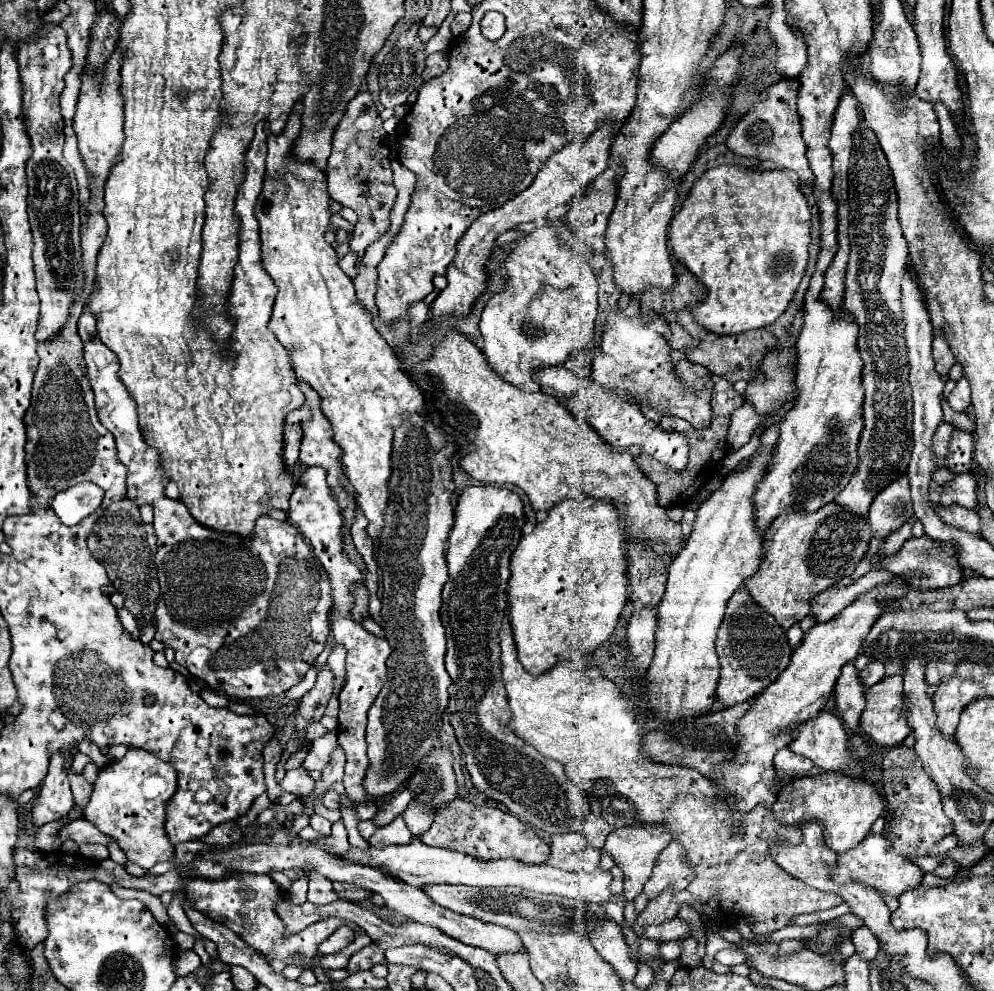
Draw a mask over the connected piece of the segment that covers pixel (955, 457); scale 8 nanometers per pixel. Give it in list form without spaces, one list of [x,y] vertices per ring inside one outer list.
[[[954,427],[948,449],[950,449],[950,453],[944,459],[944,467],[948,467],[952,473],[968,471],[972,455],[974,455],[974,437],[972,437],[972,433]]]

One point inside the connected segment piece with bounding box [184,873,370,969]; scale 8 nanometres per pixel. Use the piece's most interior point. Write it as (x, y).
(245, 903)

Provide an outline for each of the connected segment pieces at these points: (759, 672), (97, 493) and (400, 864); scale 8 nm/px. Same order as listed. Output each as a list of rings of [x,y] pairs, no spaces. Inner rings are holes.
[[[740,587],[728,601],[726,615],[718,629],[716,653],[720,659],[720,679],[716,687],[716,697],[722,707],[732,707],[760,695],[776,677],[788,667],[792,647],[786,633],[760,605],[752,603],[748,591]]]
[[[80,483],[68,491],[56,493],[52,507],[64,525],[76,525],[86,515],[94,513],[102,503],[104,491],[94,483]]]
[[[414,839],[408,845],[390,845],[384,849],[370,847],[368,851],[360,851],[350,847],[350,851],[344,855],[344,859],[352,863],[362,865],[380,865],[386,871],[390,871],[394,877],[404,879],[406,883],[412,883],[412,887],[424,887],[432,883],[448,883],[448,885],[470,885],[470,887],[504,887],[504,885],[516,885],[522,889],[548,893],[548,895],[562,895],[570,899],[584,899],[592,903],[606,903],[610,899],[610,881],[612,875],[608,871],[594,871],[594,873],[570,873],[556,867],[550,867],[546,863],[524,863],[518,859],[494,859],[494,861],[482,861],[466,853],[456,853],[450,849],[440,847],[428,847],[422,841]]]

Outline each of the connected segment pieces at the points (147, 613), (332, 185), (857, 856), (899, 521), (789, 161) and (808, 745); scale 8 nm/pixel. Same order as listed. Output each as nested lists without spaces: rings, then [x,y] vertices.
[[[124,497],[120,503],[112,503],[108,511],[104,511],[102,517],[94,523],[90,535],[88,535],[88,547],[100,563],[104,563],[104,569],[108,573],[110,583],[118,593],[124,595],[124,609],[128,609],[136,621],[144,619],[144,623],[138,623],[140,629],[140,641],[148,645],[154,639],[156,629],[156,599],[160,597],[160,585],[156,579],[156,533],[150,523],[144,523],[140,517],[140,509],[136,503],[132,503],[128,497]]]
[[[360,91],[348,103],[344,119],[340,121],[334,133],[332,145],[334,145],[332,155],[328,159],[328,193],[334,201],[338,201],[344,207],[350,207],[358,215],[358,221],[354,223],[354,237],[350,241],[350,249],[356,255],[358,267],[366,247],[388,231],[390,227],[388,215],[396,201],[396,187],[392,183],[386,131],[382,127],[382,119],[368,91]]]
[[[870,833],[854,849],[846,851],[842,855],[842,859],[838,861],[838,865],[832,867],[832,879],[836,879],[836,883],[864,883],[864,885],[874,887],[876,891],[884,891],[892,897],[898,897],[908,889],[920,887],[922,877],[924,877],[924,873],[920,871],[918,865],[914,865],[912,861],[908,861],[902,855],[898,855],[896,851],[892,851],[892,845],[888,843],[888,839],[884,835],[874,835],[874,833]]]
[[[902,477],[896,483],[888,485],[884,491],[880,491],[880,495],[874,499],[868,515],[872,537],[886,539],[890,533],[898,531],[912,515],[914,511],[910,485],[908,479]]]
[[[780,79],[774,85],[768,87],[768,97],[758,101],[730,131],[726,145],[736,155],[746,157],[758,157],[774,161],[776,165],[784,169],[798,171],[798,177],[802,183],[812,181],[810,165],[806,159],[806,143],[802,139],[802,123],[800,115],[796,111],[796,95],[798,95],[800,81],[798,79]]]
[[[820,711],[816,719],[810,719],[808,723],[802,723],[800,727],[796,727],[794,731],[794,741],[788,745],[794,753],[800,753],[808,759],[812,759],[812,763],[822,769],[822,771],[838,771],[842,775],[850,775],[850,777],[858,777],[864,779],[864,771],[870,769],[868,763],[856,759],[850,753],[850,743],[848,743],[848,735],[844,731],[842,721],[832,715],[830,711]]]

